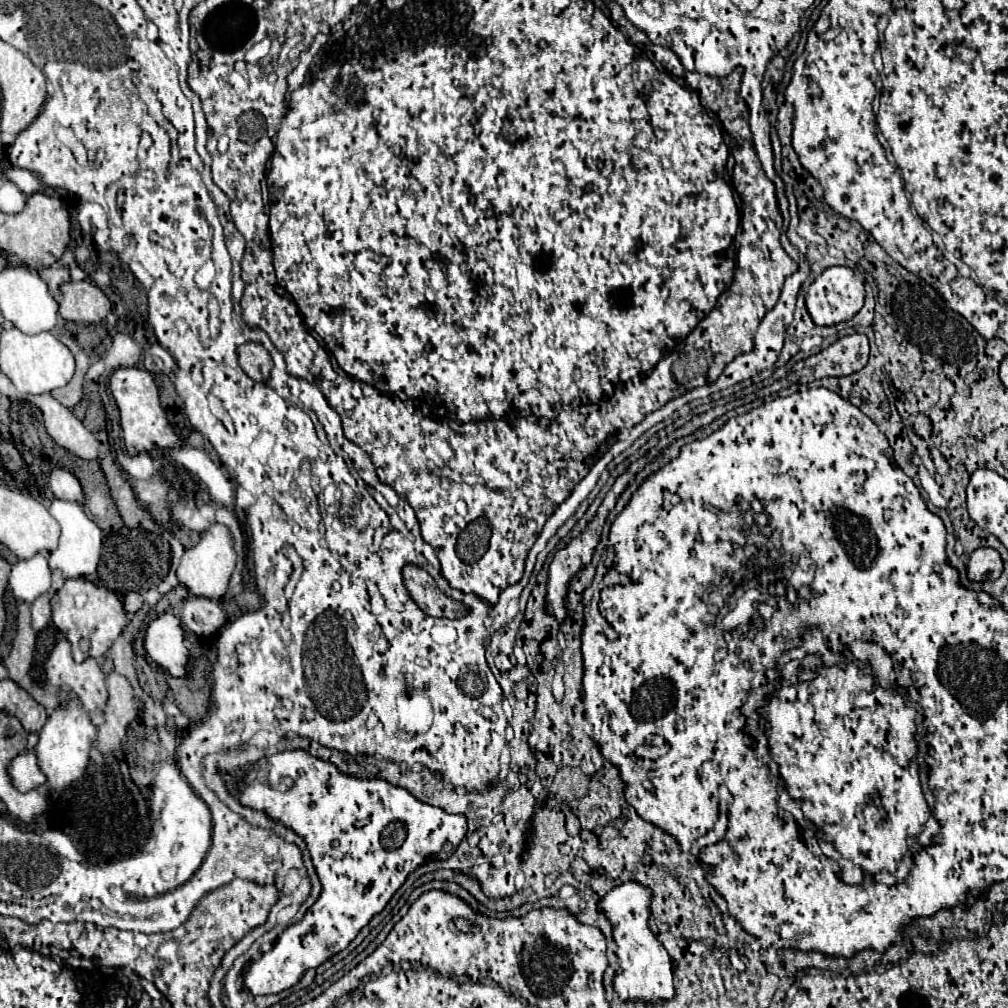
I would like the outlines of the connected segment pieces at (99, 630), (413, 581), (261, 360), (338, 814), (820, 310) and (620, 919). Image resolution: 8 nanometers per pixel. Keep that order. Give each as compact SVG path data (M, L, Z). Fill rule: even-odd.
M68 579L50 601L52 601L52 623L70 641L76 663L88 657L102 657L112 647L120 631L126 627L126 611L122 607L120 597L108 591L106 587L96 587L90 581Z
M416 565L404 567L404 583L412 595L412 599L418 603L418 607L430 615L430 617L448 617L448 619L460 619L468 613L460 601L450 599L444 595L434 579Z
M242 343L238 347L238 361L240 367L244 369L244 373L248 377L252 377L254 381L266 381L272 369L272 357L270 353L264 349L264 345L260 343Z
M304 749L274 755L274 765L262 783L254 781L254 769L242 779L234 779L226 771L220 773L228 793L232 793L240 805L266 813L304 839L322 883L318 901L306 911L302 921L284 929L276 945L248 965L244 987L250 995L286 991L296 985L308 969L322 965L346 949L358 931L386 907L416 867L432 859L448 859L468 829L462 813L450 815L440 807L422 803L406 789L384 779L346 775L330 761L320 761L304 753ZM284 777L294 781L288 791L276 787ZM400 829L406 833L402 845Z
M828 267L808 289L806 309L816 325L838 325L852 319L864 305L864 281L848 267Z
M626 881L600 899L600 911L612 923L614 941L618 945L616 955L620 957L620 969L614 979L614 989L622 1001L640 999L652 1003L658 999L668 1001L674 997L670 957L648 927L650 901L652 901L652 891L646 885L640 885L638 881Z

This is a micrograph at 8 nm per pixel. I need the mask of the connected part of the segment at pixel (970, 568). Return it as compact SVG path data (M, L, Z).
M980 547L972 551L966 563L966 575L970 581L990 581L998 579L1002 573L1002 559L996 549Z

